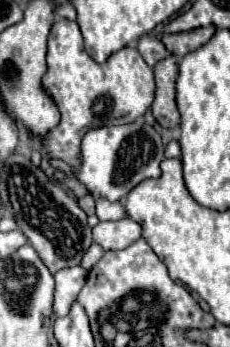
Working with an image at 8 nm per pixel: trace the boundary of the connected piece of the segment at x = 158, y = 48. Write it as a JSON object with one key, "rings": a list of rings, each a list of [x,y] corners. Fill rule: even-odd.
{"rings":[[[145,35],[145,37],[141,37],[141,39],[137,41],[137,51],[141,53],[143,61],[145,61],[149,67],[153,67],[157,61],[169,57],[165,45],[163,45],[157,37],[151,37],[151,35]]]}

